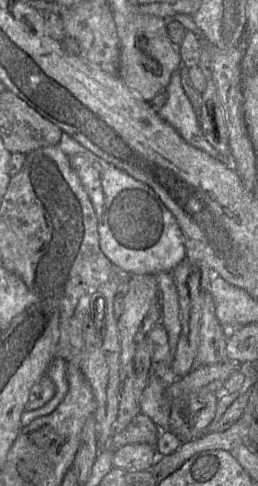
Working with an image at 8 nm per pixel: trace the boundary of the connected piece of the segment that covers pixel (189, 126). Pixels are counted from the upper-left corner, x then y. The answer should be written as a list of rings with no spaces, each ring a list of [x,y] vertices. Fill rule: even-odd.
[[[179,69],[172,73],[165,91],[167,100],[157,112],[159,116],[173,126],[187,143],[231,165],[231,160],[224,159],[202,135],[195,110],[182,88]]]

